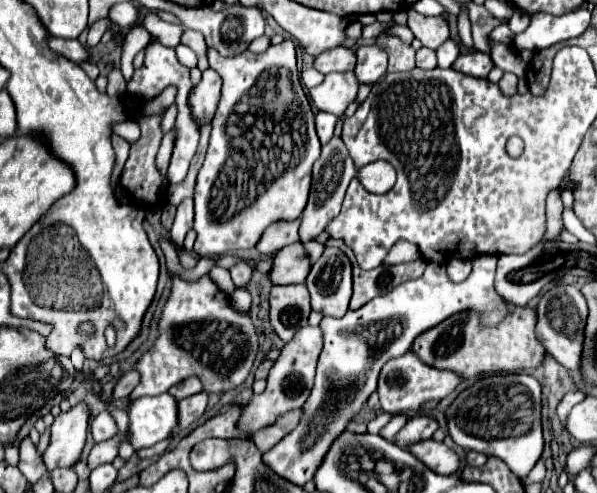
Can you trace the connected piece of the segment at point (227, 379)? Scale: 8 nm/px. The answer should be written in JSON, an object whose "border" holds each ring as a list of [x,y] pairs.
{"border":[[[170,275],[170,279],[172,279],[172,291],[162,309],[160,321],[158,321],[158,339],[152,345],[152,349],[134,363],[134,371],[140,373],[140,383],[128,395],[128,401],[136,401],[142,395],[166,393],[172,385],[176,385],[182,379],[192,377],[192,375],[200,377],[204,391],[224,395],[224,393],[240,387],[252,371],[260,345],[258,345],[258,333],[256,333],[250,313],[236,311],[230,303],[230,297],[210,279],[210,275],[202,275],[194,283],[184,281],[180,275]]]}

